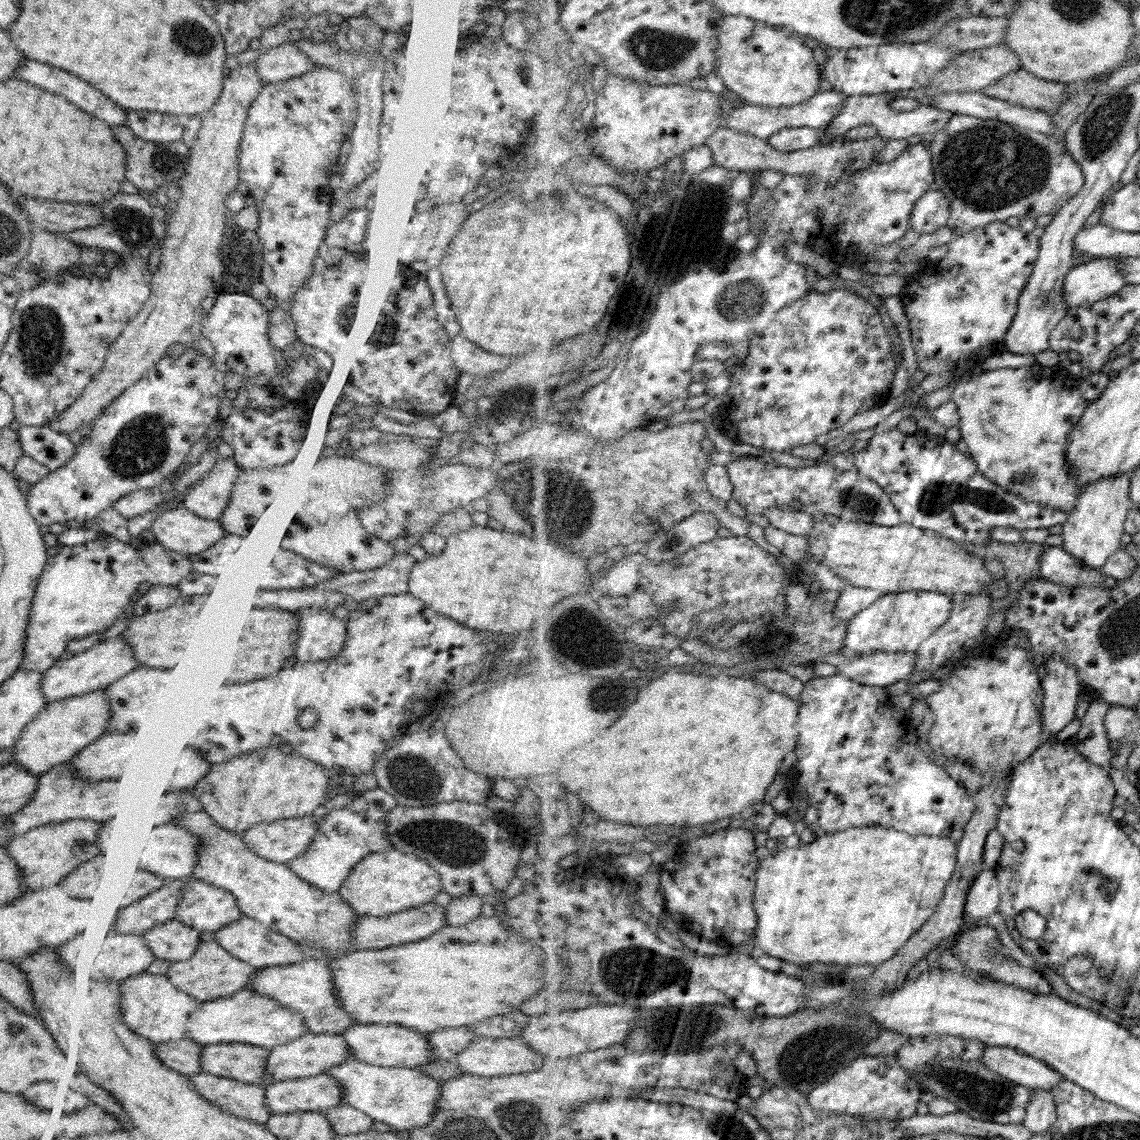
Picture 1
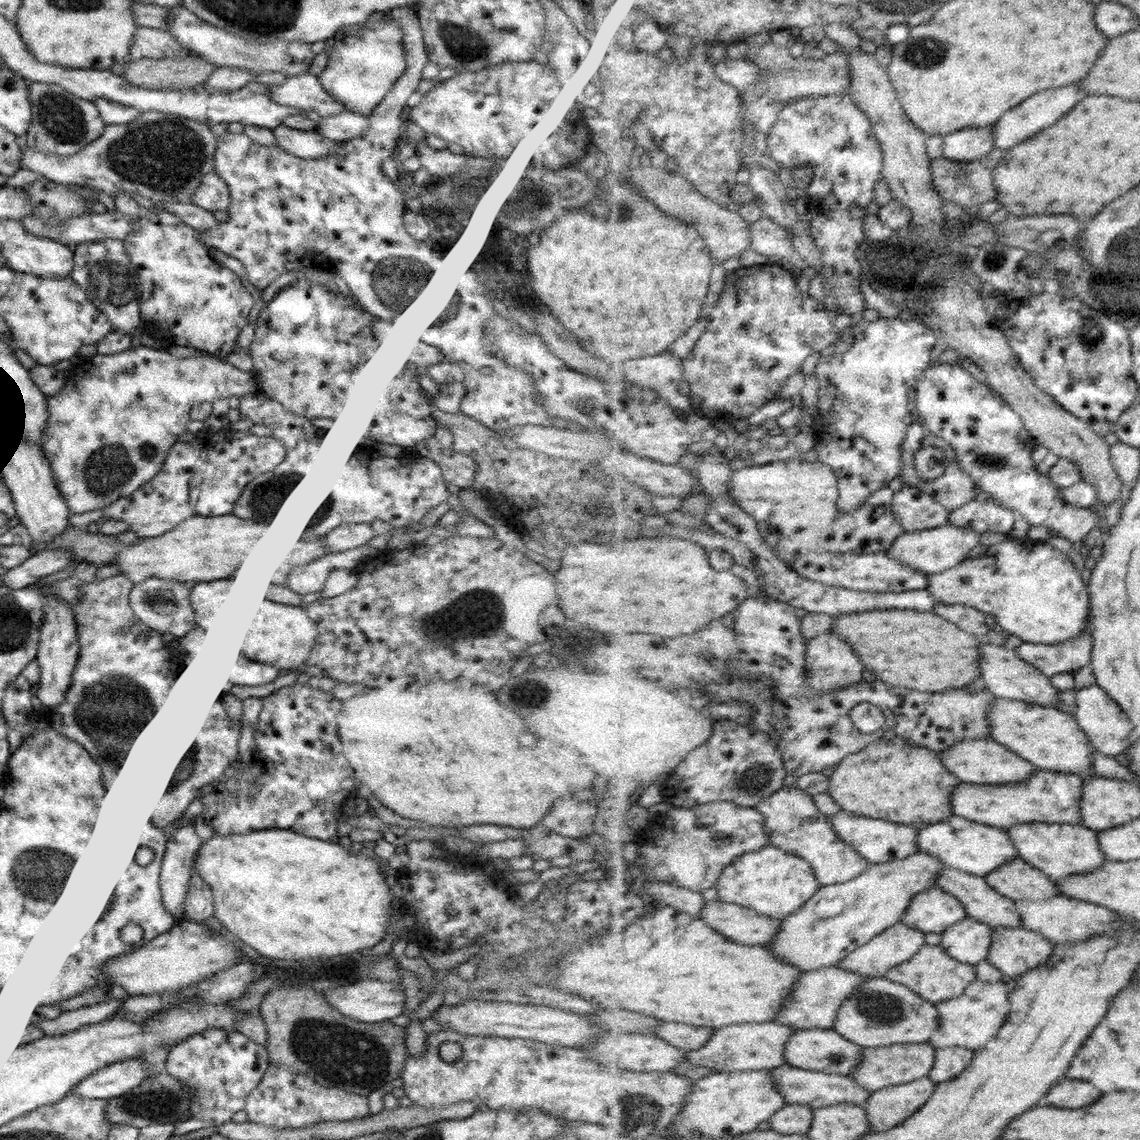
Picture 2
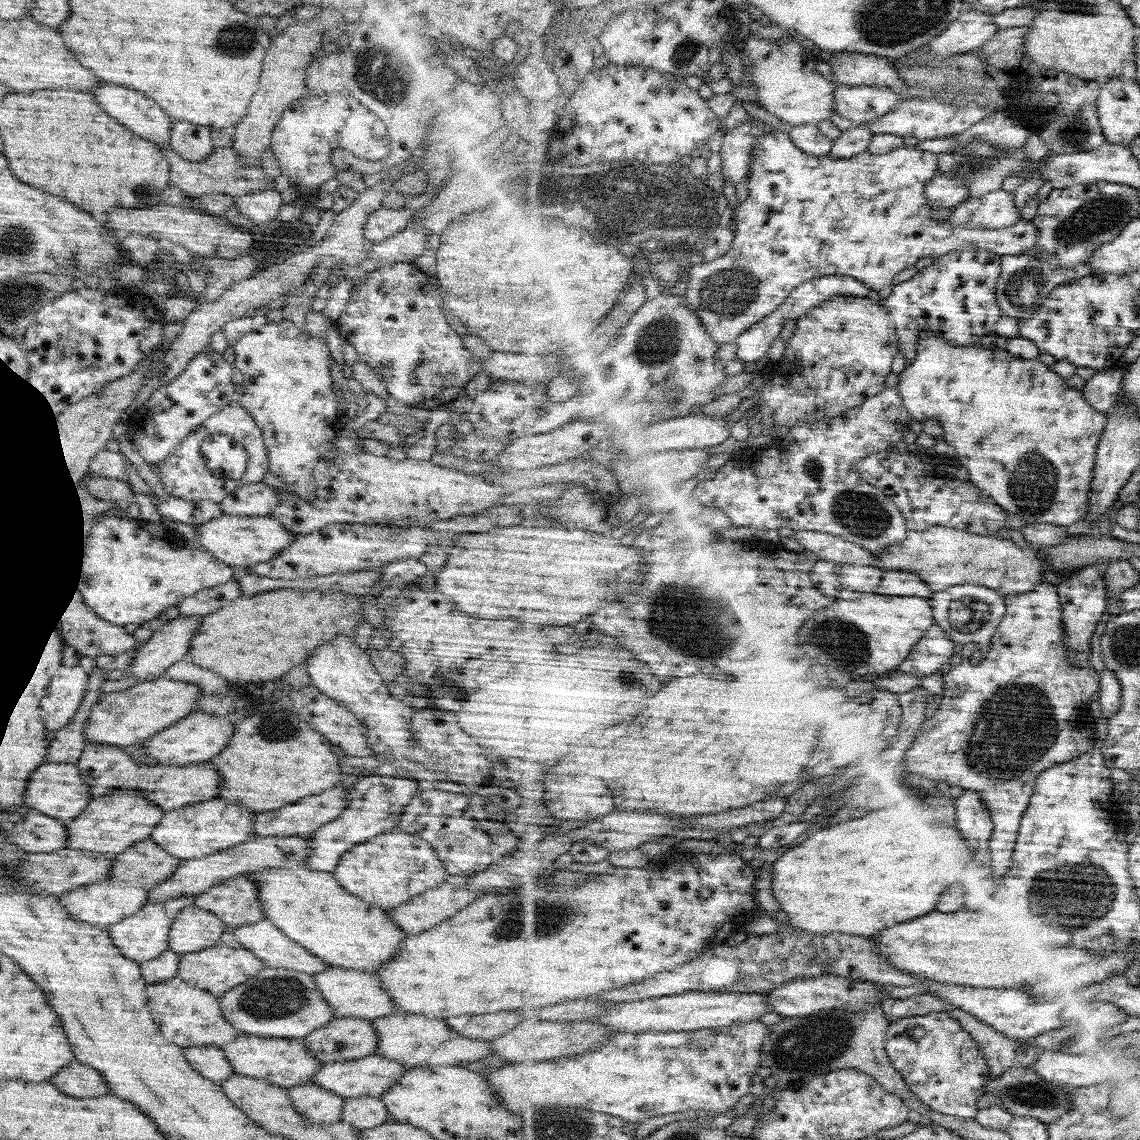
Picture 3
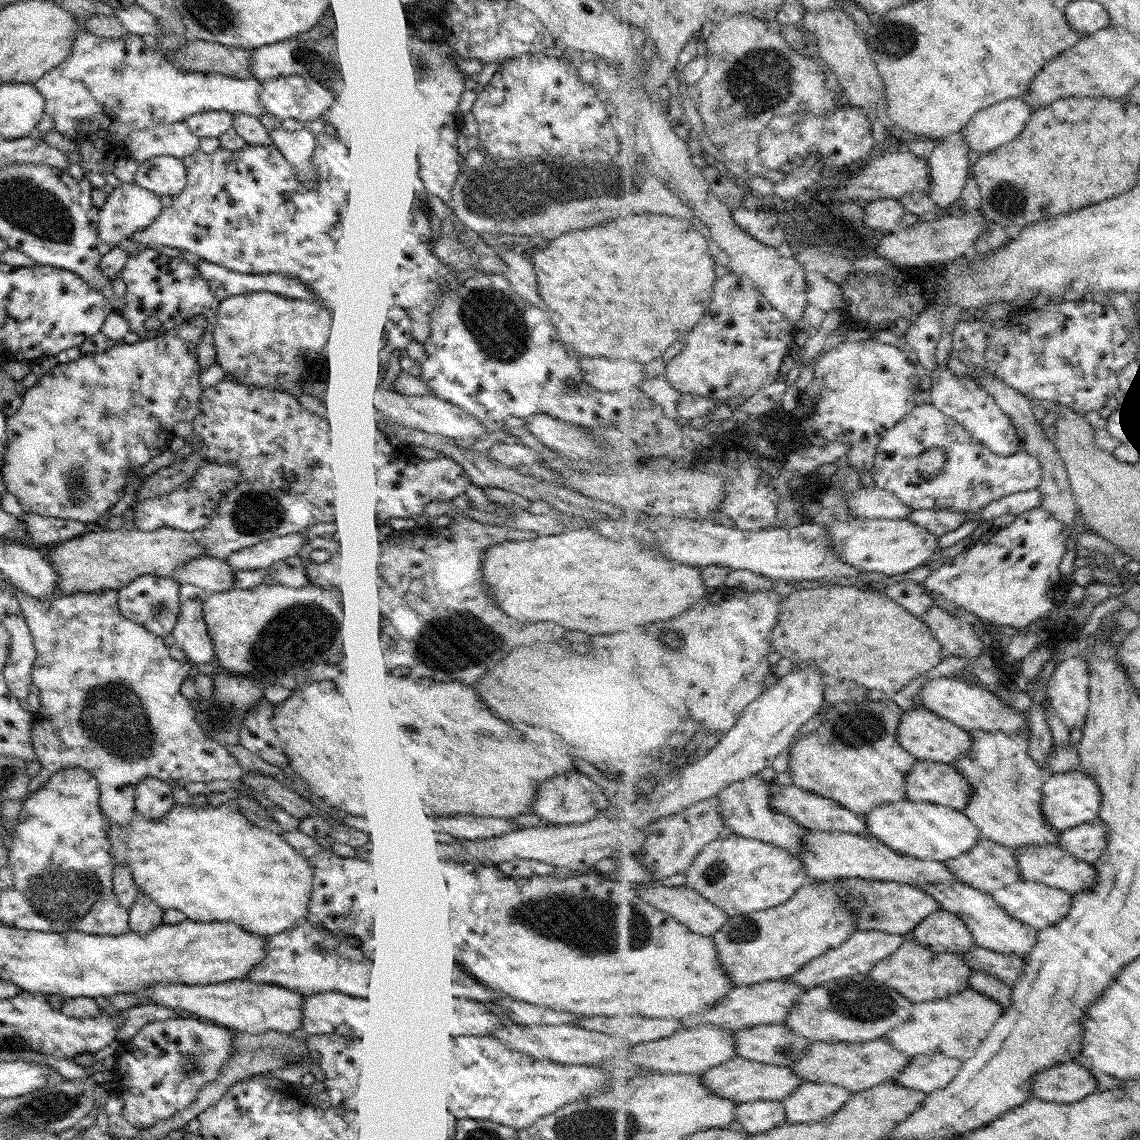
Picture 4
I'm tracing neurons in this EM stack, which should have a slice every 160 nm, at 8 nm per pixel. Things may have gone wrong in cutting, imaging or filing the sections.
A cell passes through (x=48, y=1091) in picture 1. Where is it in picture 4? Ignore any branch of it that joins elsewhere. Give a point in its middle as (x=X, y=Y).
(x=1068, y=1083)

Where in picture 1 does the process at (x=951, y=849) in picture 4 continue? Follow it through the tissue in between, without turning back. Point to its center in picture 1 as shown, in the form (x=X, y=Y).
(x=166, y=850)

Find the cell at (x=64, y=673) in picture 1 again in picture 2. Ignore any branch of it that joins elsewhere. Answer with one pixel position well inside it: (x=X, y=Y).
(x=1007, y=675)

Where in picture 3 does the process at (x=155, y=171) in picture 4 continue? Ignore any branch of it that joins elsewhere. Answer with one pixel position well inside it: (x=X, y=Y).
(x=943, y=192)

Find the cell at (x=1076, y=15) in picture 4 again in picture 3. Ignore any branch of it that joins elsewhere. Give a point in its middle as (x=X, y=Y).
(x=51, y=11)

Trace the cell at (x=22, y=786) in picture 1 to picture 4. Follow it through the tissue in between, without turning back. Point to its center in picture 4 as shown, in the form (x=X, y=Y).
(x=1073, y=799)

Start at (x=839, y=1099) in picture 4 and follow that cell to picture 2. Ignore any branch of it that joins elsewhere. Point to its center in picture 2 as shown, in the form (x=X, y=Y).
(x=840, y=1124)

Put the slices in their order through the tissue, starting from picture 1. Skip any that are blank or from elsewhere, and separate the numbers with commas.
1, 2, 3, 4

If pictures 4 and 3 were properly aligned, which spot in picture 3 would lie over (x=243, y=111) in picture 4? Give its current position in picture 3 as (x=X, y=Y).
(x=880, y=115)

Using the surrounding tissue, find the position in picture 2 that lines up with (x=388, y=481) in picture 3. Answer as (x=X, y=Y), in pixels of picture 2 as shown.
(x=758, y=493)

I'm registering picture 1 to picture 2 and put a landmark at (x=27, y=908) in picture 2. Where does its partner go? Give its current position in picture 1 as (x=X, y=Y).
(x=1102, y=921)

